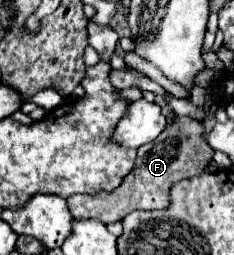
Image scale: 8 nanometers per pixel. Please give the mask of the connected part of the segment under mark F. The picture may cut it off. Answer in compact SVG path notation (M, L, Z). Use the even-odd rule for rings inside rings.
M176 117L166 129L150 143L138 147L138 157L134 169L124 177L118 189L96 195L72 195L66 199L72 217L96 217L106 225L112 221L124 219L134 209L164 209L168 205L168 189L180 179L188 179L206 169L210 159L214 157L214 149L208 145L204 137L204 125L192 117ZM194 149L194 161L192 161Z

